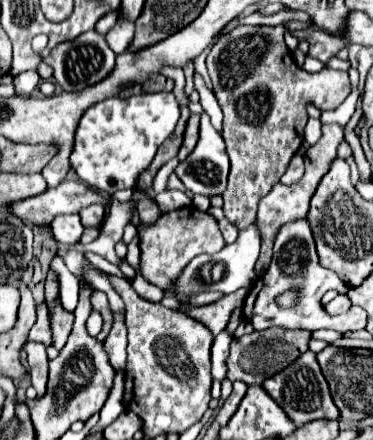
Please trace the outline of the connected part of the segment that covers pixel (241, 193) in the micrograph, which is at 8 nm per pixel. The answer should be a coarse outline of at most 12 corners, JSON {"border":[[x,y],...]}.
{"border":[[239,26],[207,56],[245,228],[347,72],[307,74],[285,28]]}

